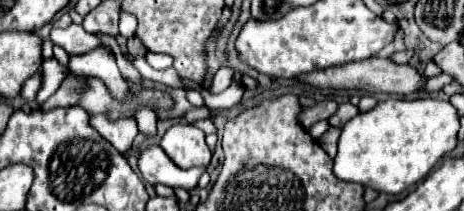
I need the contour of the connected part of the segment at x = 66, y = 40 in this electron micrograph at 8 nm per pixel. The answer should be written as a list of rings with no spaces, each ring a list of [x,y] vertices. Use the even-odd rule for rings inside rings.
[[[69,25],[67,29],[51,29],[51,35],[49,35],[51,43],[53,45],[59,45],[63,47],[69,55],[83,55],[83,53],[89,53],[89,51],[95,51],[99,47],[104,46],[110,51],[111,47],[97,39],[95,35],[87,33],[81,25]]]

